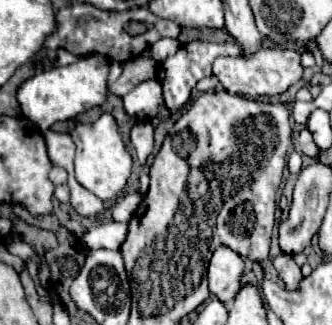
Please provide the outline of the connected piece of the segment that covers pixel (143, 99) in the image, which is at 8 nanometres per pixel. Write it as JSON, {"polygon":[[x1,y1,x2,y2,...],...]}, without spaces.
{"polygon":[[157,80,141,82,123,96,125,112,135,120,147,120,147,122,157,116,161,102,163,102,163,92]]}

